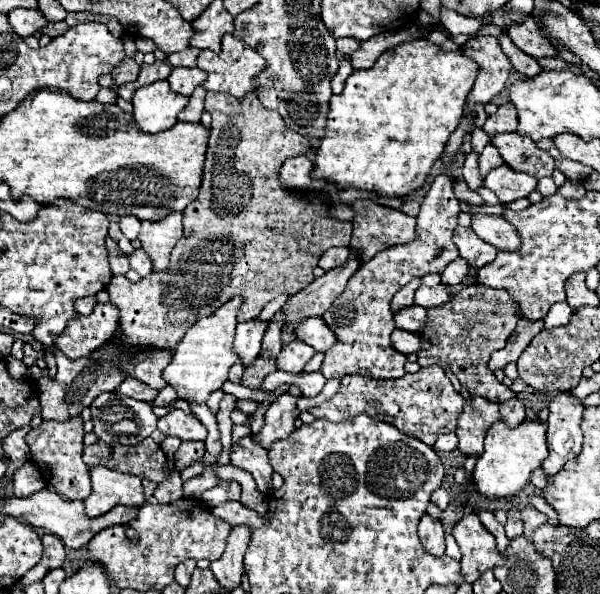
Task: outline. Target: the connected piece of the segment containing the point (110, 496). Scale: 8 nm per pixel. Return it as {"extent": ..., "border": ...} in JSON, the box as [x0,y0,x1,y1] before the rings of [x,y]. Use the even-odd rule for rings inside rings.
{"extent":[83,466,145,518],"border":[[[105,466],[91,468],[93,492],[83,500],[85,514],[91,518],[103,516],[113,506],[141,506],[145,502],[141,478],[109,470]]]}

